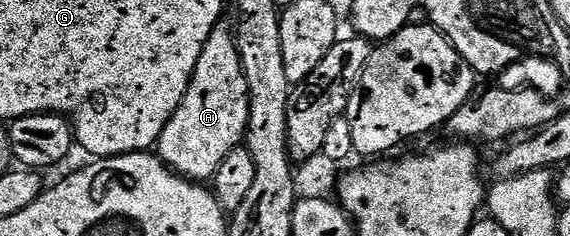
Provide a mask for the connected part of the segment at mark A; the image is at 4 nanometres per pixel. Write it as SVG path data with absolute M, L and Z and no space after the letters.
M220 22L209 34L205 42L205 50L201 50L201 58L197 58L197 66L191 75L185 98L181 106L169 118L165 130L159 136L157 155L172 172L196 182L207 182L215 175L215 171L225 162L225 154L229 150L240 147L247 135L249 110L251 109L251 90L243 62L239 57L239 47L235 44L235 32L226 22Z

